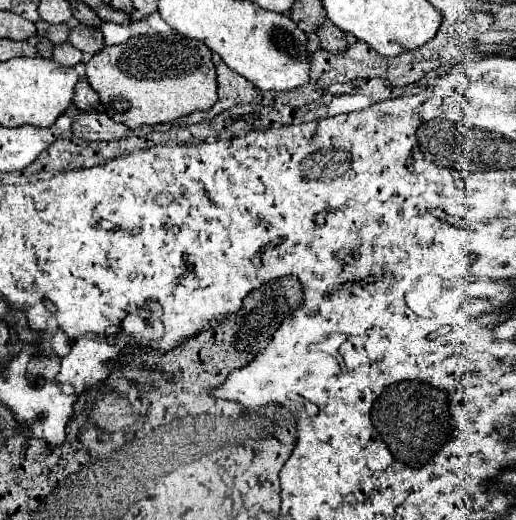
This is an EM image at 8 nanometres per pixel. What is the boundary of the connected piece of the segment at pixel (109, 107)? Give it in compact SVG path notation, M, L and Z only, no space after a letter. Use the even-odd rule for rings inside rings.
M154 34L154 36L136 36L118 46L104 46L102 52L90 58L86 64L86 76L90 86L98 92L104 112L114 120L122 122L128 128L140 128L144 124L156 126L174 122L182 116L188 116L198 110L208 110L218 100L216 94L216 68L212 64L212 52L202 42L188 40L180 34Z

